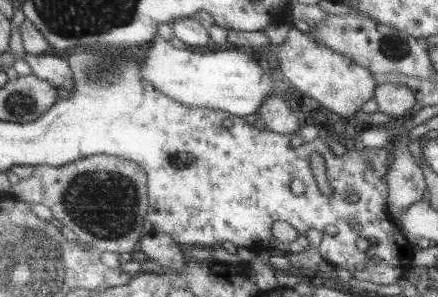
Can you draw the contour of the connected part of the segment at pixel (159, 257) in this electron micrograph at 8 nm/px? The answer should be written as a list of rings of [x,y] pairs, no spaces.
[[[149,232],[142,236],[137,242],[136,250],[146,254],[147,260],[166,268],[185,268],[185,256],[181,253],[179,245],[165,232]]]

